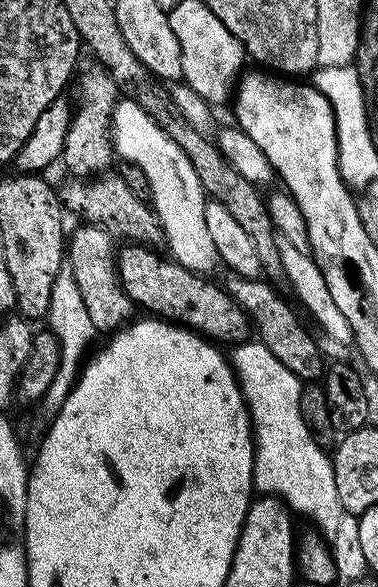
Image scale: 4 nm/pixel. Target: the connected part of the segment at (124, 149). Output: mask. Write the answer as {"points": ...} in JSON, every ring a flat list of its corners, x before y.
{"points":[[118,99,112,118,113,150,118,157,134,160,139,172,145,176,151,207,156,212,165,232,164,243,169,244,168,255,187,270,213,274,219,268,215,242,207,231,205,206,207,193,195,174,195,166,183,154,183,150,158,124,149,117,147,110,136,99]]}

